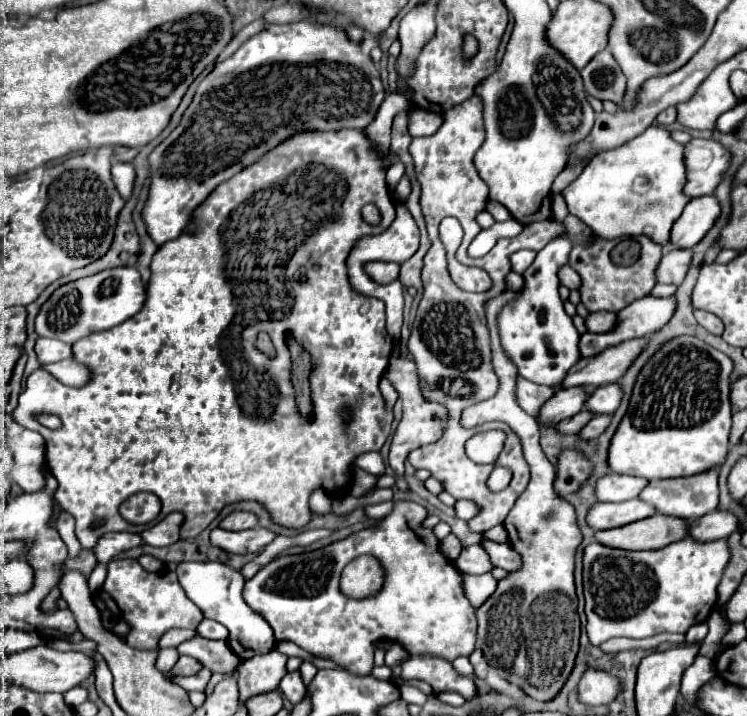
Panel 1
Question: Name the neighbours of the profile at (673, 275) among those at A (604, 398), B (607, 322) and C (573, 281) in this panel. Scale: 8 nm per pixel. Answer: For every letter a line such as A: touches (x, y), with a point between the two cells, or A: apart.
A: apart
B: apart
C: apart

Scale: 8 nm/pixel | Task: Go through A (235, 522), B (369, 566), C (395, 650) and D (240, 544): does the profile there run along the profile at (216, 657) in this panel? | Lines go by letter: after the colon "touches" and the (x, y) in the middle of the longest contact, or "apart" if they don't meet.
A: apart
B: apart
C: apart
D: apart

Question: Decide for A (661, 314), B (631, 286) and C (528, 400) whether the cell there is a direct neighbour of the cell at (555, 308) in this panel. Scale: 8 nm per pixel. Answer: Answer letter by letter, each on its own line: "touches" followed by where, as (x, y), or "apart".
A: touches (579, 347)
B: touches (571, 248)
C: touches (537, 383)

